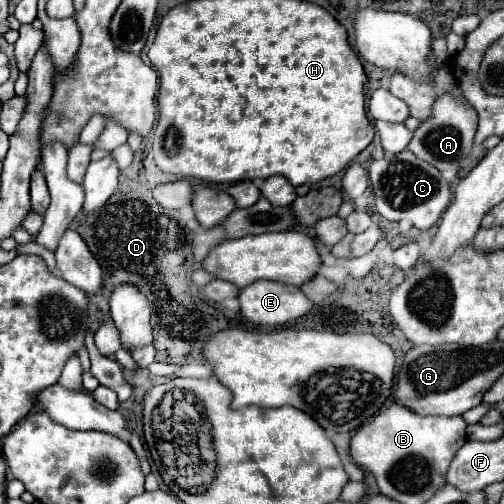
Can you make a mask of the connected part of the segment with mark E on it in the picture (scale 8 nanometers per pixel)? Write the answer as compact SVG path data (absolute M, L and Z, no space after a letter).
M258 280L242 288L238 300L240 314L256 326L288 324L306 316L314 306L300 288L268 280Z

